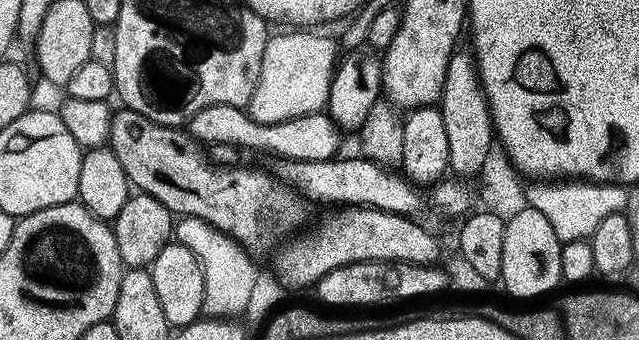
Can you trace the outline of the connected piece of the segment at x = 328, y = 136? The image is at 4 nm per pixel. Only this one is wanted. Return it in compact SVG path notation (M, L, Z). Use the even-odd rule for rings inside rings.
M220 104L209 106L188 123L188 130L202 144L232 144L247 150L260 150L264 154L275 154L275 159L288 162L326 162L335 157L338 150L339 127L329 113L305 114L299 118L289 118L276 124L260 124L250 117L241 106Z

